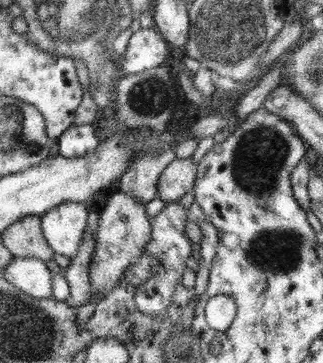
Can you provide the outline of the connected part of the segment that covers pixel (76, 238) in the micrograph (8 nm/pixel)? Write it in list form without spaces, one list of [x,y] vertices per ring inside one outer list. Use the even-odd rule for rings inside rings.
[[[65,202],[41,216],[41,231],[55,253],[75,258],[87,229],[88,206]]]

